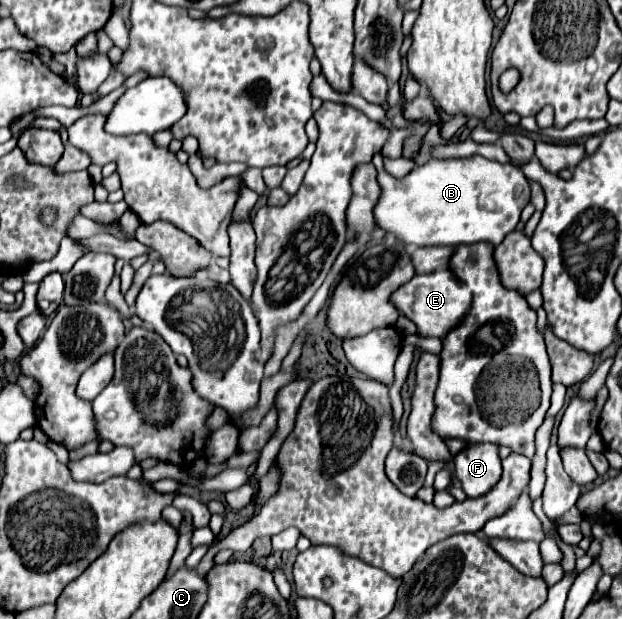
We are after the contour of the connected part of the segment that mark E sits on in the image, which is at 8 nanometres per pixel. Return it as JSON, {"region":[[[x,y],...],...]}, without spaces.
{"region":[[[439,270],[439,272],[431,272],[431,274],[413,276],[411,282],[399,286],[399,290],[395,290],[391,294],[391,304],[395,304],[395,308],[401,314],[405,314],[409,320],[413,320],[417,324],[417,332],[421,336],[443,338],[469,312],[471,292],[467,290],[467,286],[463,282],[459,282],[455,276],[451,276],[449,270]]]}

